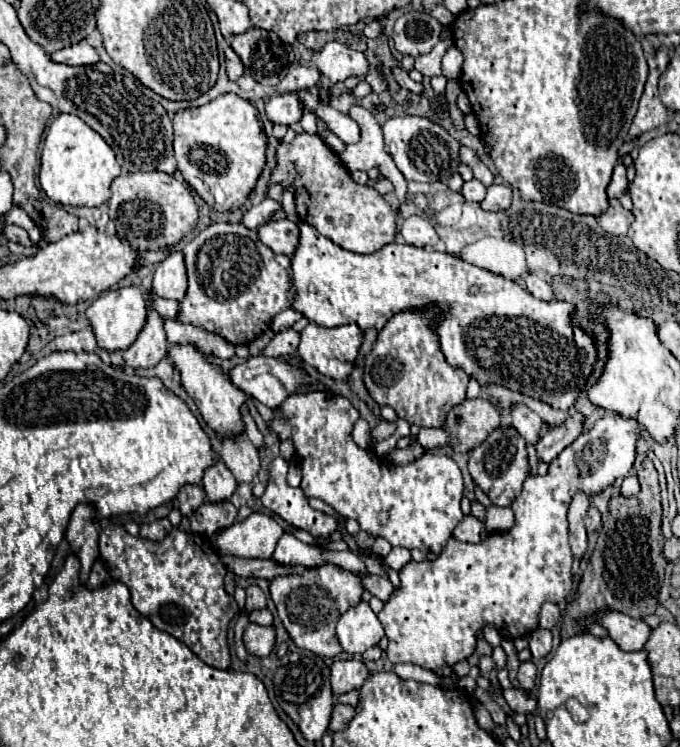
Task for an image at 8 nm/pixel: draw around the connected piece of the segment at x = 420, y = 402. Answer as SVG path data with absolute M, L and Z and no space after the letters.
M429 307L427 311L403 311L393 315L379 331L373 351L365 357L365 387L369 389L369 395L379 405L393 407L399 419L405 419L419 427L441 427L445 423L447 411L465 401L465 389L469 383L469 377L461 369L451 367L439 349L437 335L431 329L431 323L435 323L435 313L441 311L437 307Z

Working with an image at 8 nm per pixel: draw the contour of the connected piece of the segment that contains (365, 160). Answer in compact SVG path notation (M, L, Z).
M355 105L355 107L351 107L351 117L357 121L357 125L361 129L361 141L357 141L357 145L347 145L345 151L339 153L343 165L349 171L357 171L357 169L369 171L369 169L377 167L379 173L395 185L397 199L405 201L405 197L407 197L405 177L397 169L397 165L393 163L389 153L385 153L383 133L381 133L381 127L379 127L375 115L369 113L367 109Z

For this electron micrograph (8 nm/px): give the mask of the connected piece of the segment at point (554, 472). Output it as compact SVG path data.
M615 415L615 417L603 417L599 419L591 431L583 431L569 447L565 447L551 463L549 463L549 471L547 475L529 475L523 483L523 491L511 501L511 511L515 515L515 525L509 529L509 531L495 531L495 533L489 533L483 541L479 543L463 543L463 541L457 541L455 537L451 537L445 545L445 549L439 553L439 557L435 561L409 561L405 567L399 569L399 581L401 585L393 589L389 601L383 605L383 609L377 613L379 615L379 621L381 625L385 627L385 637L389 639L389 645L387 645L387 659L391 663L417 663L425 669L439 669L439 667L451 667L463 659L467 659L473 651L475 651L475 643L477 643L477 631L481 631L485 625L493 625L497 627L499 635L503 639L509 639L509 641L515 641L517 637L525 637L529 635L531 631L535 631L539 627L539 609L545 601L553 601L553 603L561 603L565 601L565 597L569 595L571 591L571 563L573 563L573 555L569 553L569 535L567 535L567 509L569 509L569 501L573 497L573 493L589 493L589 495L597 495L601 493L603 489L607 489L609 485L615 483L617 477L625 477L629 475L631 467L633 467L633 461L635 461L635 441L639 439L639 433L641 433L641 425L635 421L635 419L625 419L621 415Z

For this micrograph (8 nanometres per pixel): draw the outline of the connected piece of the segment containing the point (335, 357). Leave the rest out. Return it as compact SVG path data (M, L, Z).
M309 323L303 331L301 331L301 343L299 343L299 357L315 367L321 375L327 375L335 381L339 379L347 379L353 371L353 361L359 353L359 347L361 347L361 341L363 341L363 331L355 325L355 323L349 323L349 325L339 325L339 327L333 327L333 329L327 329L327 327L321 327L317 323Z

